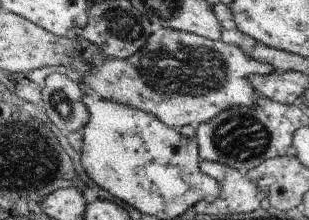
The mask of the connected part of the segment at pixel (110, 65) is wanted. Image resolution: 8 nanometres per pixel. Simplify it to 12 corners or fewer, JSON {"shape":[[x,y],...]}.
{"shape":[[156,27],[89,93],[196,126],[254,107],[271,64],[238,46]]}

